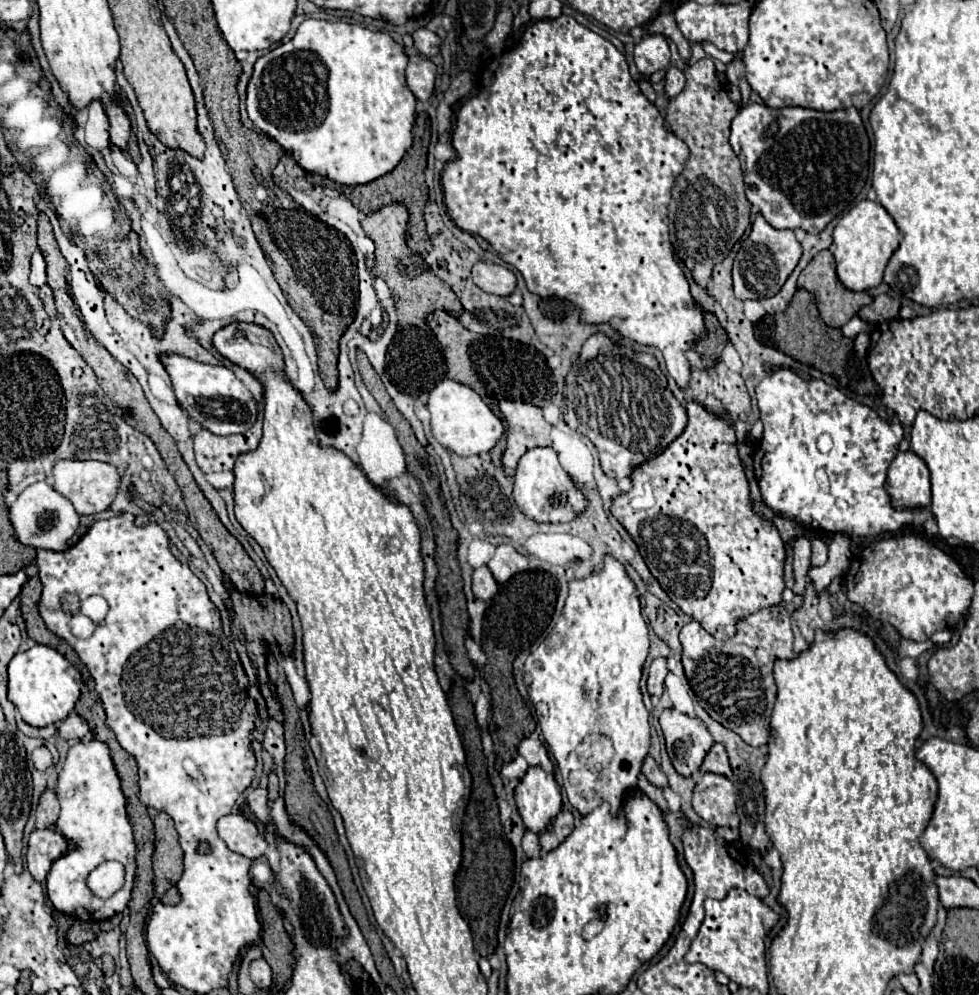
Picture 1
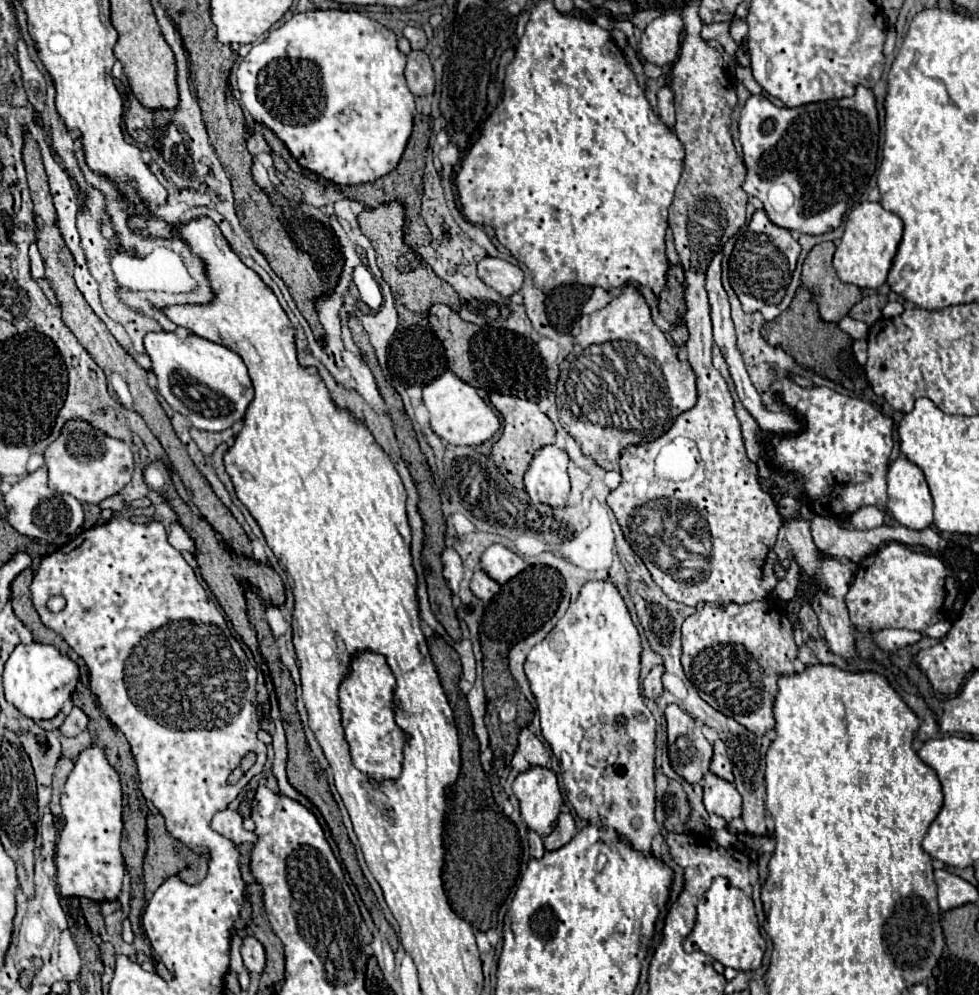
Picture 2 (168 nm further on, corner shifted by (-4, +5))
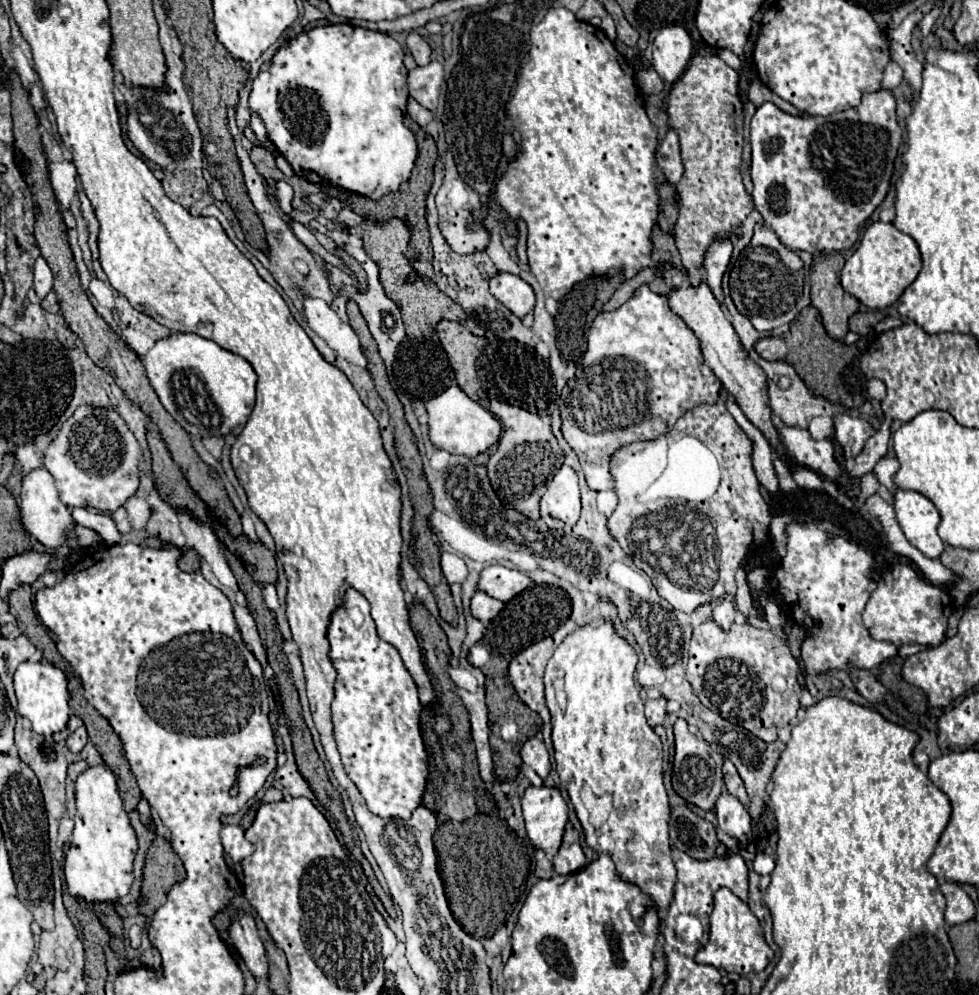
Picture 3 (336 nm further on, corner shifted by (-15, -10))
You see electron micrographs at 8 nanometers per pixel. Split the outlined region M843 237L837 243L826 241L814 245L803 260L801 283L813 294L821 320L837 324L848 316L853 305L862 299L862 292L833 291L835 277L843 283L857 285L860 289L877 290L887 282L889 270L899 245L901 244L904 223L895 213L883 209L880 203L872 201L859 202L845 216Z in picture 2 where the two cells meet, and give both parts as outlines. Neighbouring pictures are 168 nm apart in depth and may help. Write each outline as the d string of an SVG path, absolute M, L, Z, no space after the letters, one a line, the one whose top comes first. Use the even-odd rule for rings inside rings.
M863 201L847 212L844 226L843 237L836 243L833 270L843 283L876 291L887 282L889 270L901 244L904 223L898 215L883 209L880 203Z
M831 241L814 245L803 260L800 280L802 286L813 294L821 320L837 324L862 299L862 292L833 291L837 277L837 272L832 267L835 249L836 243Z

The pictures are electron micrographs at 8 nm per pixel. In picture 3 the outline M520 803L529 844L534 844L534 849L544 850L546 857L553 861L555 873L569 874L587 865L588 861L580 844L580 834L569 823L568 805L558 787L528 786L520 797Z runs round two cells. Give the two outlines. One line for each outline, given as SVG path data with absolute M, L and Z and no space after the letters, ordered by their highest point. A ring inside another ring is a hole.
M546 785L540 787L528 786L520 797L520 803L529 844L534 844L532 846L534 849L544 850L546 857L553 861L554 855L562 844L565 827L569 823L568 805L562 797L561 790L558 787L548 787Z
M567 823L562 844L553 859L555 873L569 874L580 870L588 861L580 844L580 834L572 823Z

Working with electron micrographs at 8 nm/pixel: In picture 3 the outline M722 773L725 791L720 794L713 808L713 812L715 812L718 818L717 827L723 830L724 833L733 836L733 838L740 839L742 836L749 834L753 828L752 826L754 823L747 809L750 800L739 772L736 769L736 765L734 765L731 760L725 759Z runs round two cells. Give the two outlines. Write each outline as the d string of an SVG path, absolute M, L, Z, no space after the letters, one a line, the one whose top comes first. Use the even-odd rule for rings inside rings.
M725 759L722 773L725 791L728 791L732 796L736 796L737 800L740 800L740 803L744 805L744 807L748 807L750 800L739 772L736 769L736 765L734 765L731 760Z
M728 791L720 794L713 812L718 818L717 827L733 838L740 839L749 834L753 828L754 823L747 807L744 807L740 800L737 800L736 796L732 796Z

